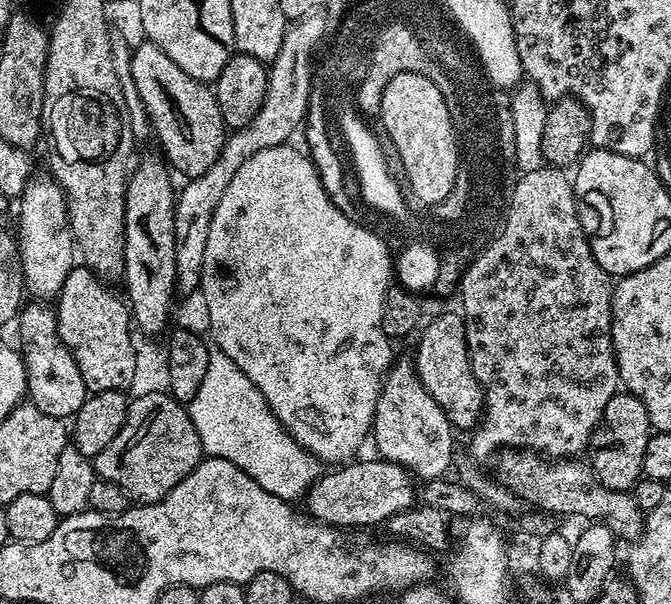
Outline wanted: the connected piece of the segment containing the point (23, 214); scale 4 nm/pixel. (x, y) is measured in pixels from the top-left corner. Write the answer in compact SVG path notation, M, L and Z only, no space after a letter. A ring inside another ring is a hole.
M33 176L18 197L17 248L23 268L27 293L38 300L48 300L59 295L66 274L74 266L76 248L68 226L67 197L53 177ZM34 295L34 296L32 296Z

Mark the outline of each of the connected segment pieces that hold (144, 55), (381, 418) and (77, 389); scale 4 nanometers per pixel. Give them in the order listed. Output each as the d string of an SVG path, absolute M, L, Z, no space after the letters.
M145 42L133 47L130 54L130 82L138 86L138 98L148 115L151 131L154 136L156 132L156 140L164 151L163 159L184 178L206 174L206 170L214 166L226 139L226 125L215 91L205 81L190 78L170 54L154 43Z
M393 363L388 369L388 375L384 377L384 383L380 385L380 397L376 403L376 416L372 419L371 439L376 439L376 448L381 457L398 466L402 466L413 477L421 481L438 479L445 475L446 470L452 464L452 435L454 429L452 424L446 418L442 406L430 398L426 386L422 382L415 367L411 363L400 364Z
M48 302L25 303L20 310L19 324L20 340L24 343L22 355L28 383L27 399L42 410L42 414L50 414L50 418L63 421L75 418L90 393L86 382L82 382L82 370L78 370L78 362L74 362L74 354L70 354L58 334L55 307Z

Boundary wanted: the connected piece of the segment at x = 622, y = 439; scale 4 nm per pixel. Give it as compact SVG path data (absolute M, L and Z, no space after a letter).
M618 390L602 414L600 424L592 435L590 463L594 474L610 490L631 492L634 485L644 476L642 458L646 458L646 442L653 434L652 423L646 414L646 406L627 390Z

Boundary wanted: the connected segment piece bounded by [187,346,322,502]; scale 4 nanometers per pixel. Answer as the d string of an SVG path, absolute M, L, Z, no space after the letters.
M209 347L208 353L210 362L202 387L187 405L205 453L234 462L234 466L250 474L262 490L270 490L270 494L278 498L289 502L296 502L299 496L301 499L321 475L322 468L316 457L280 425L280 419L270 410L266 398L262 398L258 386L242 374L240 367L221 348Z

